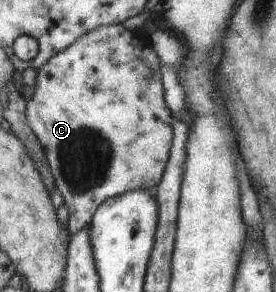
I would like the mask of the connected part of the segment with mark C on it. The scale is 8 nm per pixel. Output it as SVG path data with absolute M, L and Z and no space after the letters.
M106 25L86 33L81 39L74 41L65 51L59 52L57 56L54 56L53 59L37 70L34 94L29 101L26 101L26 116L32 132L43 146L51 175L54 177L55 188L59 189L59 193L64 199L64 205L69 214L67 229L72 237L83 228L89 227L94 213L110 197L122 196L127 192L137 190L149 190L151 187L159 185L163 177L172 146L174 119L164 100L164 85L162 84L159 56L155 53L151 40L144 36L141 30L127 30L123 25Z

